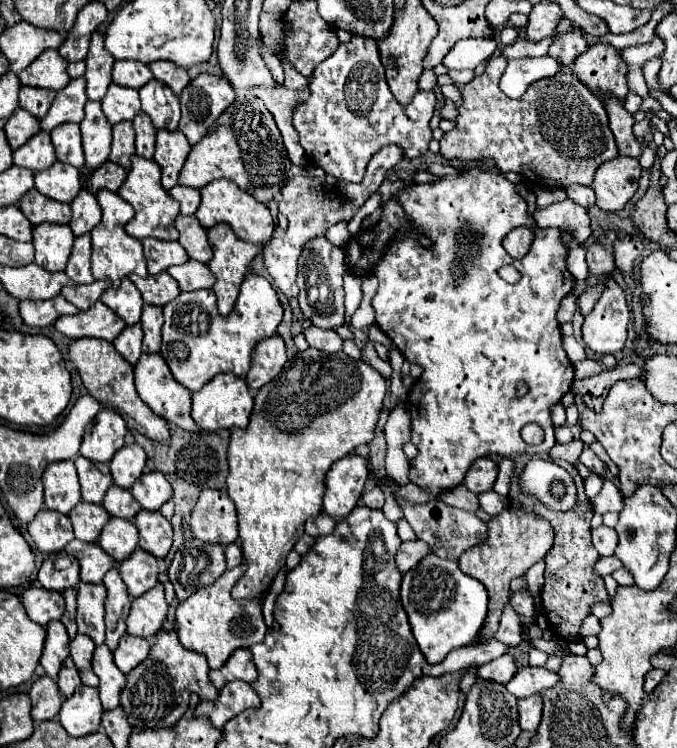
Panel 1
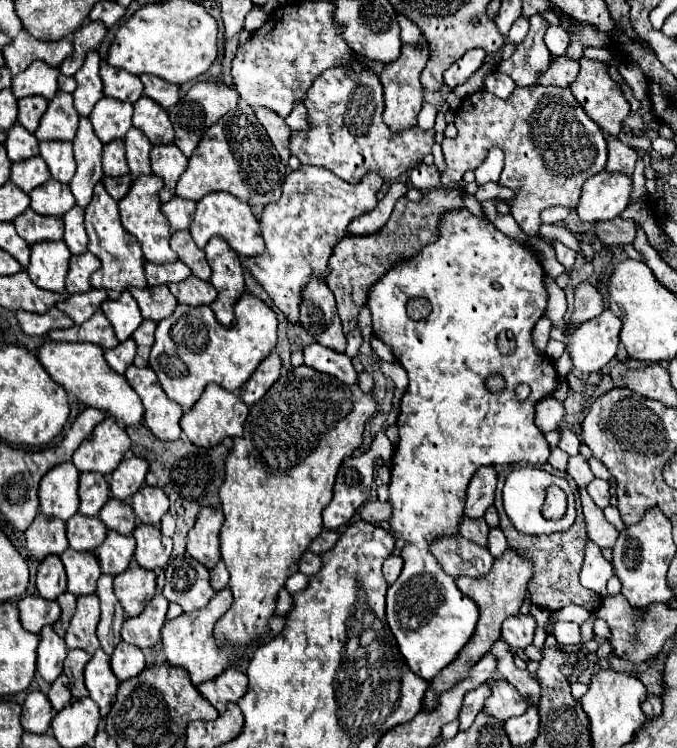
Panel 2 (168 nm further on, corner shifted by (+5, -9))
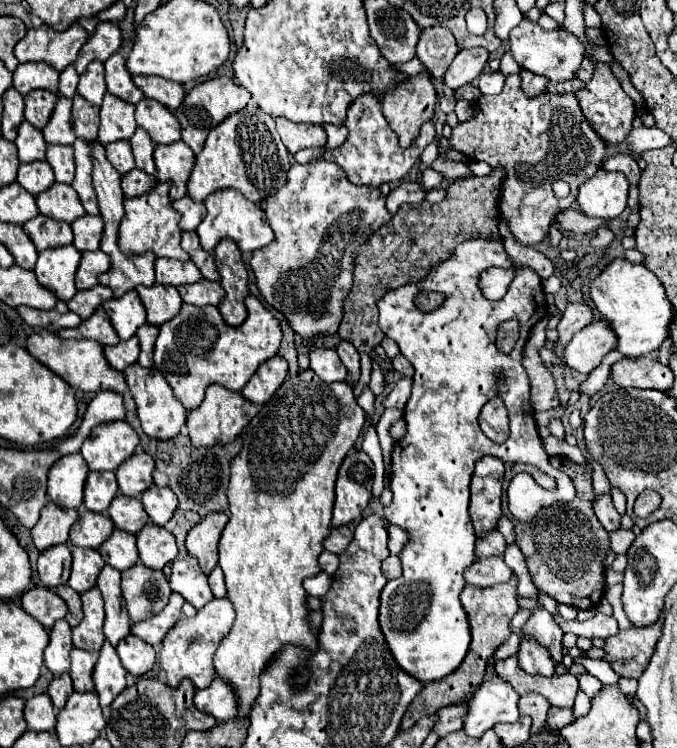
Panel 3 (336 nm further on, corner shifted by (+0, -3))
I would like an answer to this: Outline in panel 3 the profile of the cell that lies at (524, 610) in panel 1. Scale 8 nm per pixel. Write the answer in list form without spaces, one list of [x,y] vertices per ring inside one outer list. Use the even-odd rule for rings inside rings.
[[[522,637],[522,649],[518,651],[518,657],[520,657],[522,669],[530,675],[550,677],[556,669],[556,663],[550,657],[550,651],[538,645],[536,641],[526,641],[524,637]]]

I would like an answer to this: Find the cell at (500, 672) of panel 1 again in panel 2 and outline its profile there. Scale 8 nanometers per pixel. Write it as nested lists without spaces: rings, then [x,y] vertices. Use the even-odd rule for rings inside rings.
[[[483,683],[481,687],[477,687],[477,689],[473,689],[473,691],[469,691],[469,693],[465,695],[463,707],[461,707],[461,713],[459,713],[459,721],[461,721],[459,729],[461,729],[461,731],[467,729],[467,727],[475,721],[477,713],[483,709],[483,703],[485,703],[485,699],[487,699],[489,695],[491,695],[491,685],[489,685],[489,683]]]

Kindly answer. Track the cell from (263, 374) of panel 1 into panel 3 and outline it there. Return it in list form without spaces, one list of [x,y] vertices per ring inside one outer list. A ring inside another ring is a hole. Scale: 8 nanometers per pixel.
[[[276,355],[258,367],[258,371],[252,375],[252,379],[242,389],[242,395],[250,403],[264,405],[278,391],[278,387],[284,383],[286,373],[288,373],[286,361],[280,355]]]

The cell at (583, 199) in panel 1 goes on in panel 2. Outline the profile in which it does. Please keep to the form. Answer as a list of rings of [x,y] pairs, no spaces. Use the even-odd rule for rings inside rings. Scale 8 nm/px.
[[[549,207],[541,213],[541,221],[543,223],[561,223],[567,219],[567,215],[571,213],[571,207]]]

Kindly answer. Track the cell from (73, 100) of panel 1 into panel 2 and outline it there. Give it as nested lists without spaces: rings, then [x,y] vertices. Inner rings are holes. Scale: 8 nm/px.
[[[59,91],[51,101],[41,117],[39,129],[35,131],[35,137],[39,141],[73,141],[77,133],[77,121],[79,113],[73,105],[73,95]]]

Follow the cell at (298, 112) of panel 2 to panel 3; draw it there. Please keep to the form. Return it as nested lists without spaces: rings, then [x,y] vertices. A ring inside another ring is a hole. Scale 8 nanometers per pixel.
[[[324,125],[326,133],[328,133],[328,143],[326,143],[326,149],[338,149],[346,137],[348,137],[348,129],[342,125]]]

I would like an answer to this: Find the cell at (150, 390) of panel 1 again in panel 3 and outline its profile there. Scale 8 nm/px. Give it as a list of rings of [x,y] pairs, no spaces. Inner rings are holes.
[[[138,363],[126,367],[122,373],[126,377],[128,391],[132,393],[132,399],[136,403],[136,413],[138,413],[138,419],[142,423],[144,433],[154,437],[154,439],[172,439],[172,437],[176,437],[180,433],[184,421],[186,421],[186,409],[174,397],[174,393],[170,389],[168,381],[164,379],[164,375],[156,367],[144,369]]]

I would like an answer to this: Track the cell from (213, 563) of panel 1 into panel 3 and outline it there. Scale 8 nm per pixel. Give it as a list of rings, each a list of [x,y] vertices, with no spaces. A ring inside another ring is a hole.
[[[186,557],[182,561],[172,563],[172,575],[170,575],[170,587],[172,591],[182,593],[182,597],[192,603],[196,609],[204,607],[208,601],[214,599],[208,579],[198,569],[198,561],[194,557]]]

